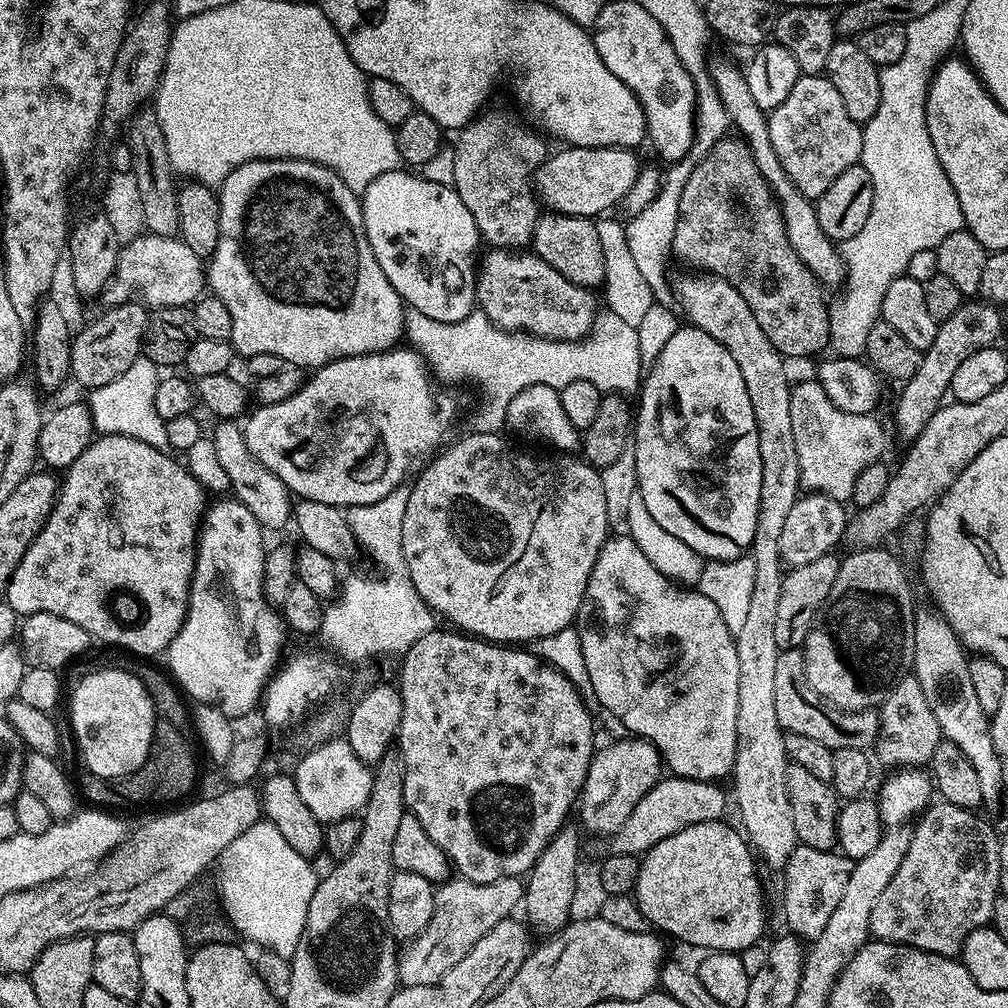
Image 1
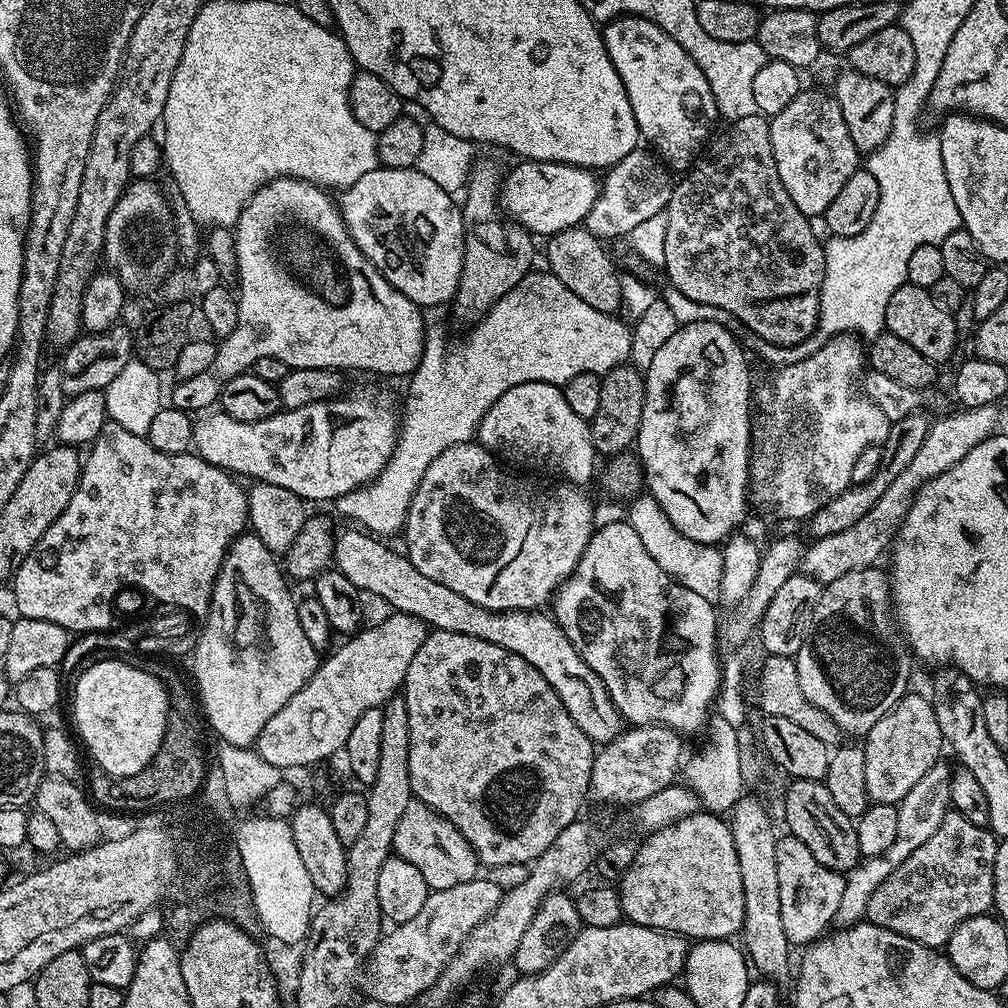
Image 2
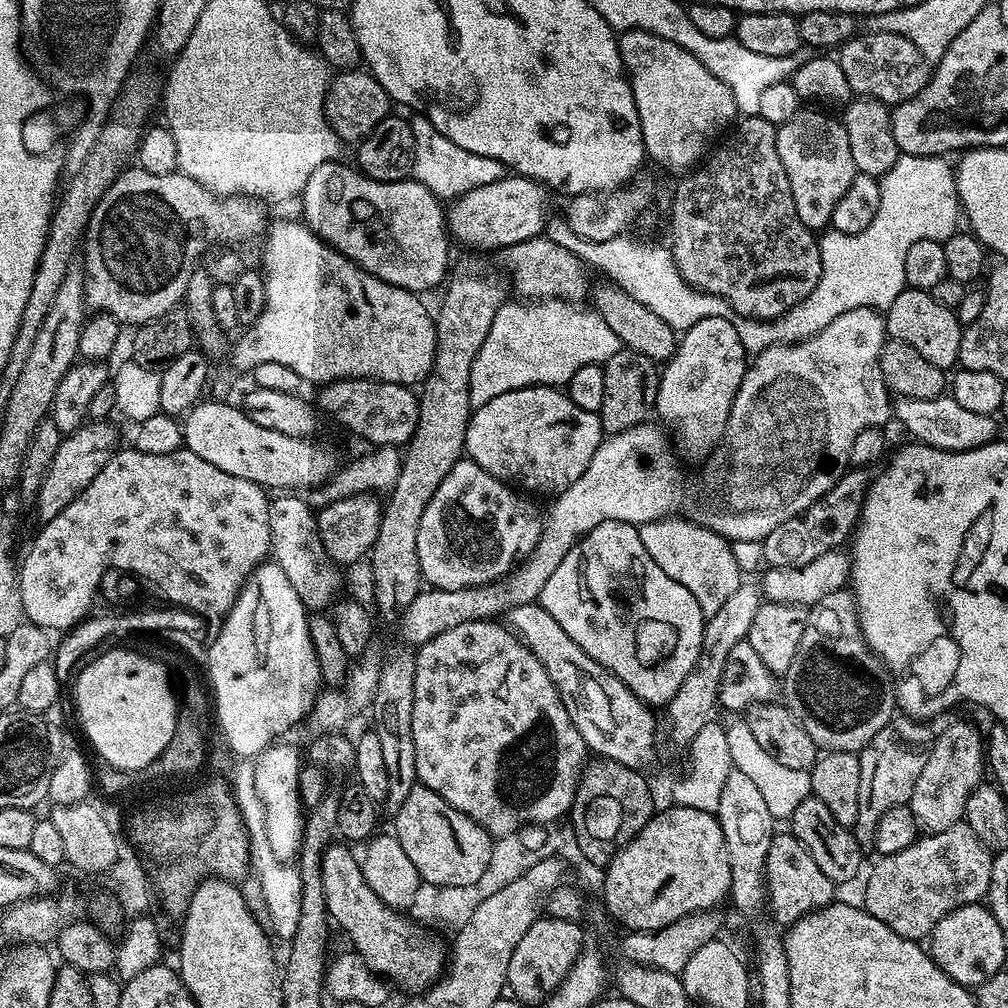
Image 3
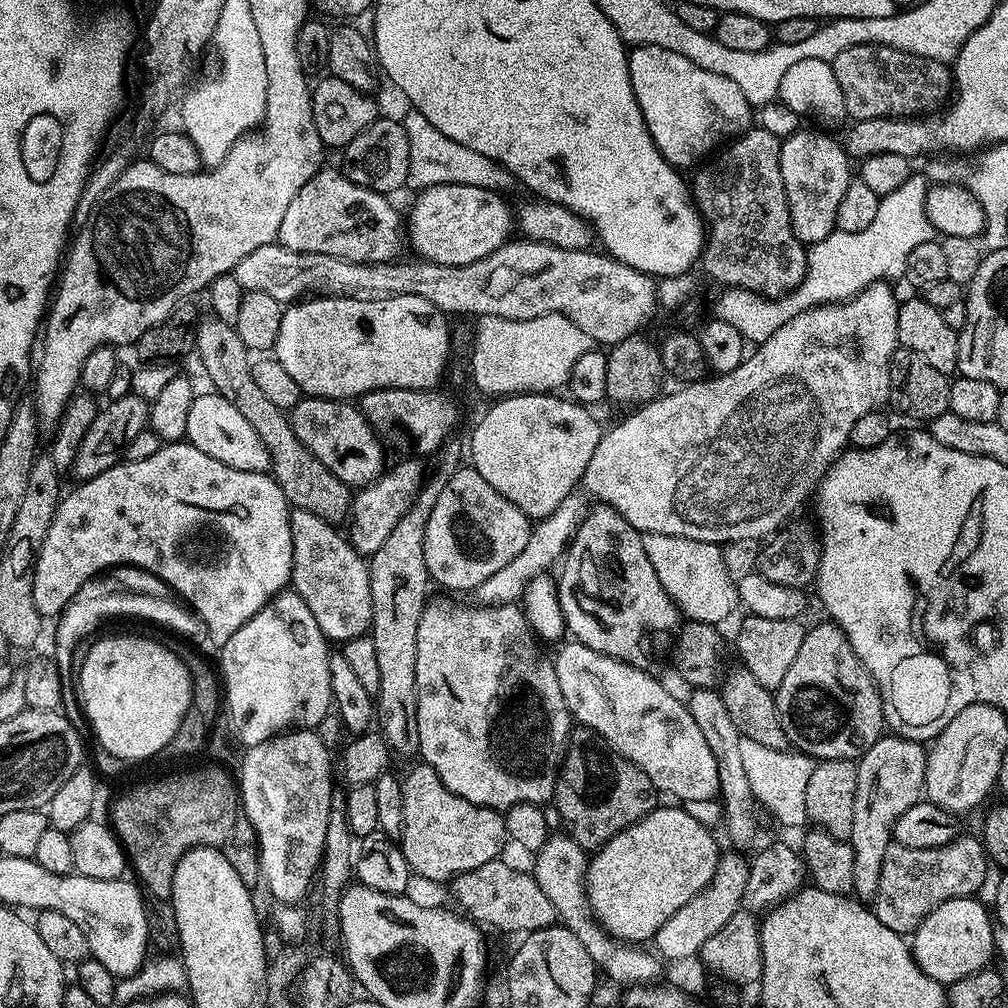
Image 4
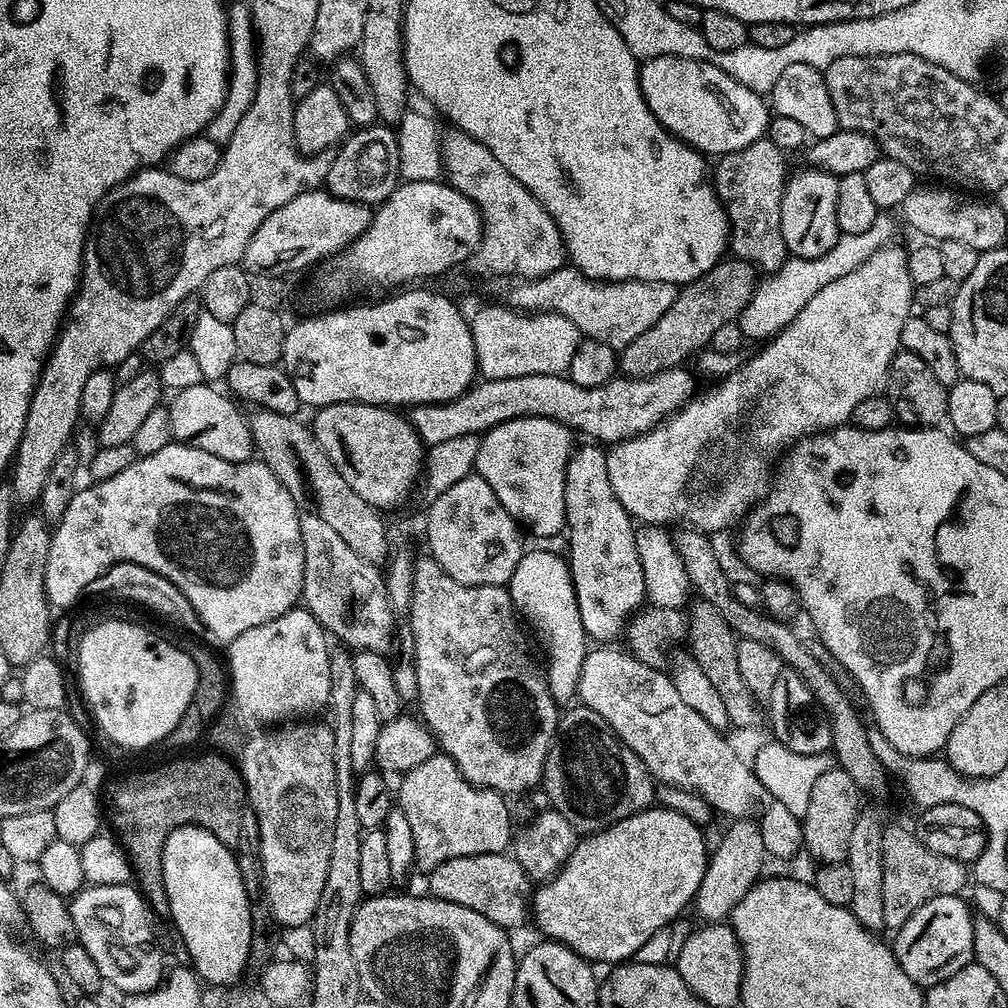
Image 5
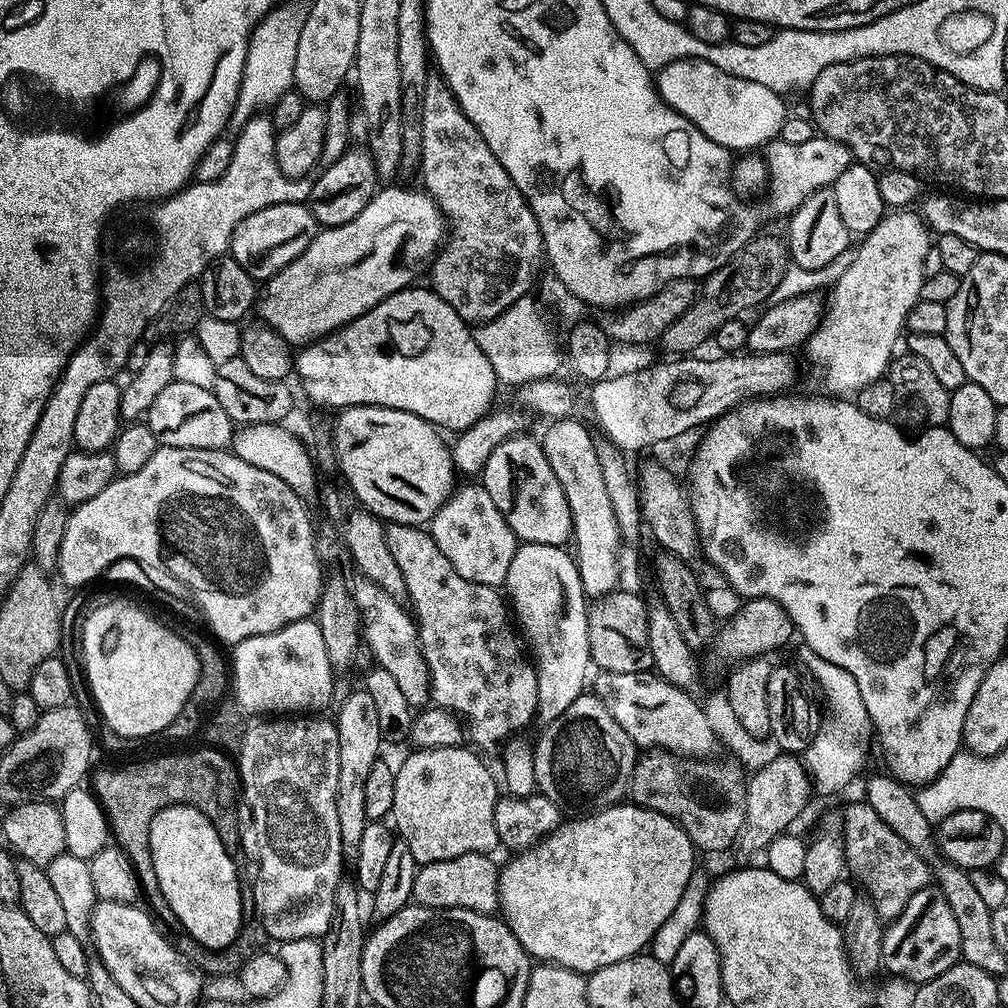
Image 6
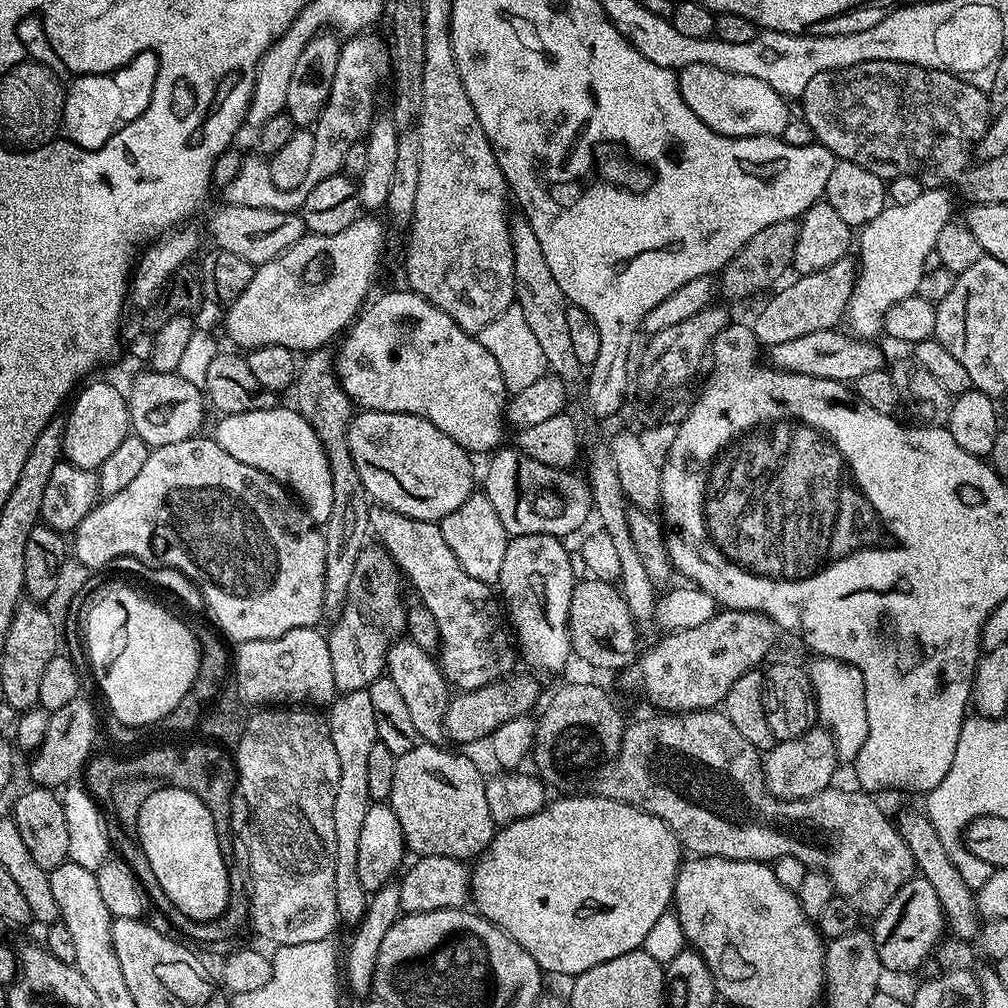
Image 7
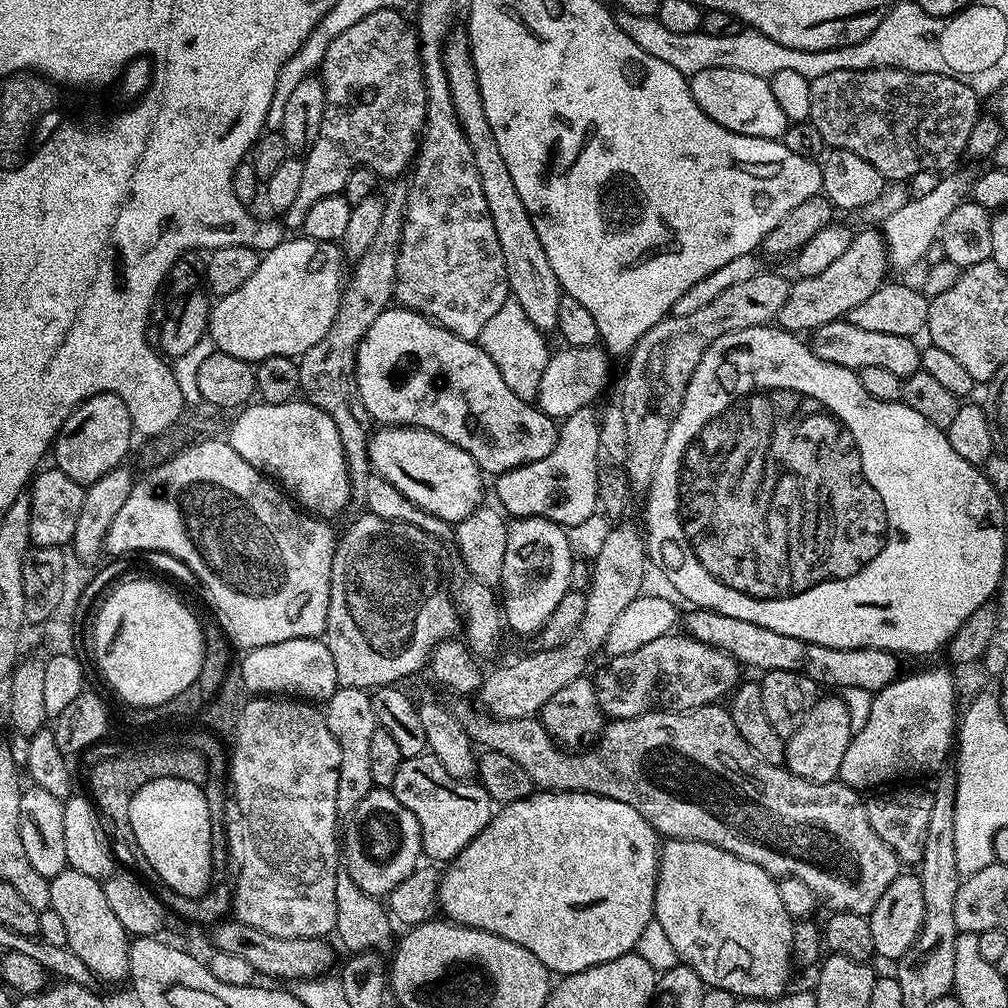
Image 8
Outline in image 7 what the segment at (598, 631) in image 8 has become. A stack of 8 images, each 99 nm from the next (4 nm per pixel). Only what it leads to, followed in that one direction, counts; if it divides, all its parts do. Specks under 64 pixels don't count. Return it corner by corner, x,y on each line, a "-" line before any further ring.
517,674
509,675
503,680
495,680
493,684
487,684
481,688
475,688
472,692
463,690
457,691
455,695
448,701
448,709
444,715
444,730
449,741
453,740
453,745
464,746
460,744
472,744
475,740
487,741
491,737
492,732
498,726
502,726
506,722
510,722
519,716
527,716
533,710
532,707
536,704
536,699
540,696
540,684
535,680
537,677
532,676
516,676

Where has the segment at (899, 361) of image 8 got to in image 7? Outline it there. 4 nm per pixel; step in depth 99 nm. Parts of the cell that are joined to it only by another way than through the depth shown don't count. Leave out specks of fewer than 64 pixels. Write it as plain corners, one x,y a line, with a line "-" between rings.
836,328
818,330
817,333
805,334
802,338
781,342
767,349
767,363
782,372
797,372
810,374
814,378
839,380
841,382
855,382
867,374
869,370
884,368
884,352
868,338
861,338
840,332

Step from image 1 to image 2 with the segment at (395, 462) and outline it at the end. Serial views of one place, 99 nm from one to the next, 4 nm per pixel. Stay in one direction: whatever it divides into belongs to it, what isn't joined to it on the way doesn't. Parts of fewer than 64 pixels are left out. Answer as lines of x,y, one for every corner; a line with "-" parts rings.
360,388
357,392
341,395
339,398
333,398
329,401
312,402
310,406
302,406
301,408
290,408
275,412
270,418
259,420
253,424
240,424
234,418
230,418
222,410
217,411
217,416
212,416
209,420
199,421
196,424
196,438
194,441
195,451
203,460
210,462
214,466
223,468
229,474
235,474
237,477
245,478
249,476
249,481
259,482
261,484
273,484
274,486
282,486
282,490
290,490
301,500
311,502
311,500
328,500
334,502
342,494
350,494
355,488
363,488
364,485
370,483
378,473
384,469
386,462
390,458
390,454
396,445
398,435
398,404
392,401
392,396
384,388

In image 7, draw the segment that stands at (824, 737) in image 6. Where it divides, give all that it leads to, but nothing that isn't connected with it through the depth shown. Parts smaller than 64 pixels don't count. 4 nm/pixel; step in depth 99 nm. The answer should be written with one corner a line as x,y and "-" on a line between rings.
821,656
814,659
816,660
807,667
806,671
816,694
817,717
834,738
837,757
841,761
855,761
858,750
865,745
866,735
869,734
866,715
868,693
865,678
852,664

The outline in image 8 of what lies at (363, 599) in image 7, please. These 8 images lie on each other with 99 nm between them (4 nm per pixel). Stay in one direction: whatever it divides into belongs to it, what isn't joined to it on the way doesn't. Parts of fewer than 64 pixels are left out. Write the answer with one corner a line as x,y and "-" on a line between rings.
369,511
363,515
336,543
330,574
328,617
322,639
334,657
339,687
375,690
404,682
400,680
414,675
420,667
424,668
434,648
443,640
453,639
461,631
462,620
453,597
446,591
445,585
444,588
440,585
440,568
436,565
436,556
432,553
433,541
428,533
413,524
378,518

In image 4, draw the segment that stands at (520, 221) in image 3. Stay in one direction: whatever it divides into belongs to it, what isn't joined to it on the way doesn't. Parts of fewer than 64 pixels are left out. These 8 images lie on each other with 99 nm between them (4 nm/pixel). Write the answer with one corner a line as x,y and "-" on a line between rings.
436,185
421,191
417,195
412,209
406,212
406,240
417,257
429,260
431,264
445,264
446,266
466,266
470,262
478,262
503,244
509,243
514,232
514,208
508,205
499,191
482,189
468,185

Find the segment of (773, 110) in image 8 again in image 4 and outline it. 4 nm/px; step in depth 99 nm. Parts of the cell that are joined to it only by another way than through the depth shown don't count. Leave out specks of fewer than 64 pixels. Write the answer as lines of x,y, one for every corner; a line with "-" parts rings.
662,46
633,47
628,53
628,69
634,98
638,98
638,106
650,130
650,138
654,138
654,146
658,146
666,162
670,162
677,170
685,170
691,164
699,165
715,144
723,145
753,127
753,105
746,102
746,94
742,94
742,90
738,90
730,78
722,74
710,74
710,70
694,66
690,58
682,58
682,54
674,50
662,50

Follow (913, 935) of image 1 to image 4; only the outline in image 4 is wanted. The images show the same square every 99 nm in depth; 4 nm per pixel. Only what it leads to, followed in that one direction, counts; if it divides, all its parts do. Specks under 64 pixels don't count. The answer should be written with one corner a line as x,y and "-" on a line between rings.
967,834
937,848
911,848
894,842
886,850
886,858
882,858
882,878
878,878
878,894
874,901
878,922
895,932
911,934
942,902
976,896
989,867
983,843

